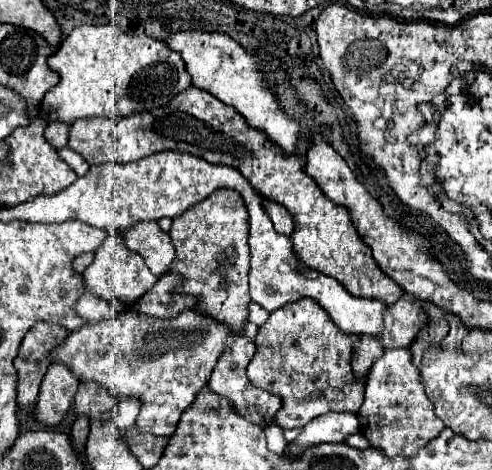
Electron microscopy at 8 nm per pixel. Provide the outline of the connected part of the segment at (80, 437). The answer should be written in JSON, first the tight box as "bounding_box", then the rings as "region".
{"bounding_box":[71,414,89,452],"region":[[[83,414],[83,418],[77,418],[77,420],[75,420],[73,430],[71,430],[71,438],[73,438],[73,444],[75,444],[77,452],[83,452],[85,442],[87,442],[87,436],[89,436],[89,420],[87,420],[87,416]]]}

